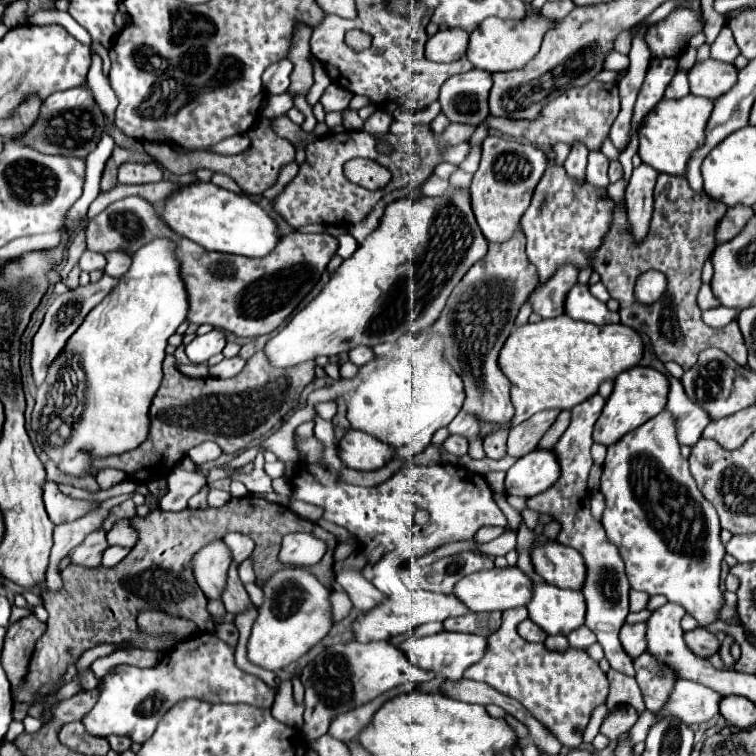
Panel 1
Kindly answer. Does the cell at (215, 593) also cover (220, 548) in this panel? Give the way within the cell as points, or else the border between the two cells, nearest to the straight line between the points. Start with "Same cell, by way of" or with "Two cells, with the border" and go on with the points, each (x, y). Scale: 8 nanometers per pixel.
Same cell, by way of (209, 587)

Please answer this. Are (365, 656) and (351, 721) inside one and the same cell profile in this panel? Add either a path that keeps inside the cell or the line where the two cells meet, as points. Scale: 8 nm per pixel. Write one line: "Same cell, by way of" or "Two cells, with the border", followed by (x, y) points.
Two cells, with the border (328, 734), (331, 721), (339, 713), (352, 711), (355, 707), (363, 706), (365, 703), (369, 703), (369, 701), (373, 701), (373, 699), (400, 686)

